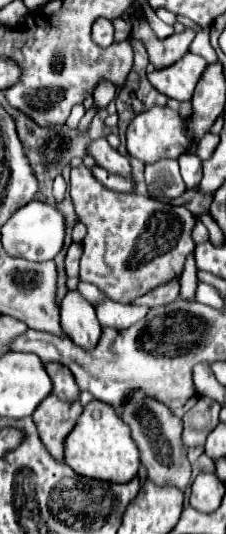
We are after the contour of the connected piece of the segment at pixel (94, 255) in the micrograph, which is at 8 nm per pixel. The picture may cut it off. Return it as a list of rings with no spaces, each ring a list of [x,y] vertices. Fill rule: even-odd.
[[[86,166],[72,168],[70,196],[78,220],[88,230],[82,240],[80,280],[98,286],[114,302],[130,304],[150,288],[182,274],[186,256],[196,246],[190,236],[196,216],[190,210],[142,194],[108,190]]]

